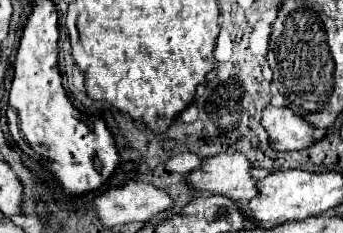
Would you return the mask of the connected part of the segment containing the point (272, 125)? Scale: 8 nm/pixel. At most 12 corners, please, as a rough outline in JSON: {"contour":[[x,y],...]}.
{"contour":[[269,105],[261,123],[275,151],[303,151],[315,127],[291,109]]}

